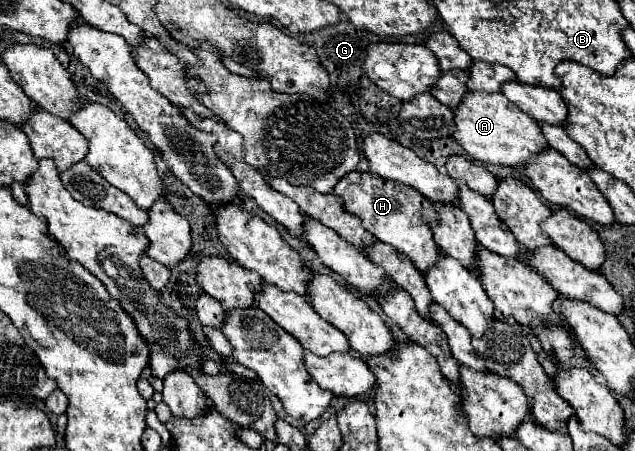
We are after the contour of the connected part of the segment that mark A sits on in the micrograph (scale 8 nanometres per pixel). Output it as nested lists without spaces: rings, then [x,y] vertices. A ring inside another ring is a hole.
[[[469,92],[455,112],[455,134],[453,138],[465,148],[465,152],[481,164],[503,164],[523,168],[531,156],[543,154],[549,144],[541,132],[541,124],[527,116],[523,110],[513,106],[503,94],[477,94]]]

